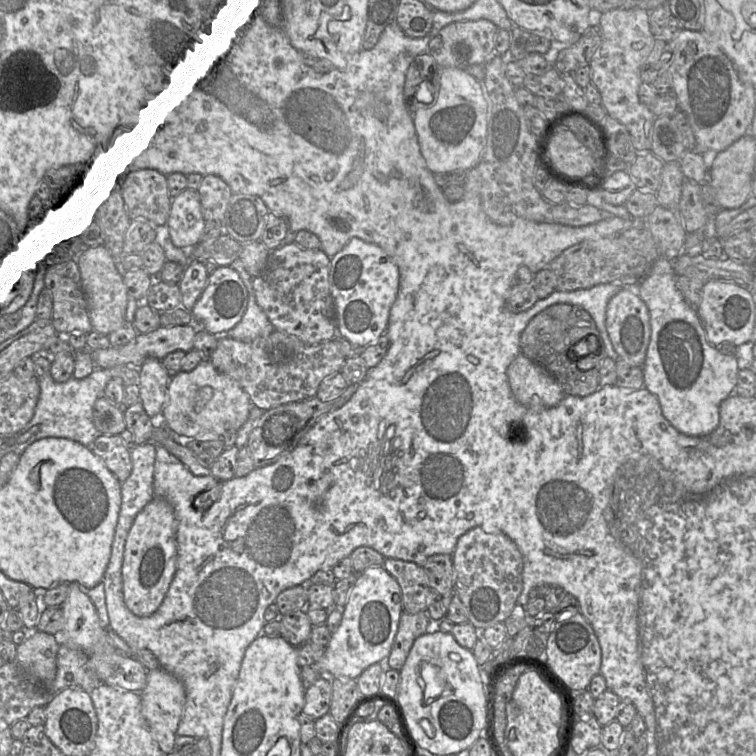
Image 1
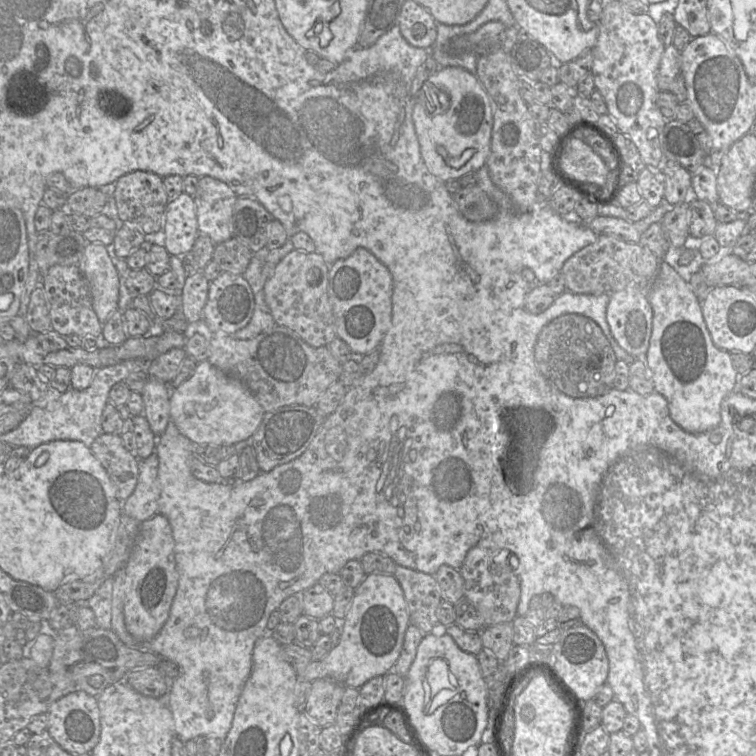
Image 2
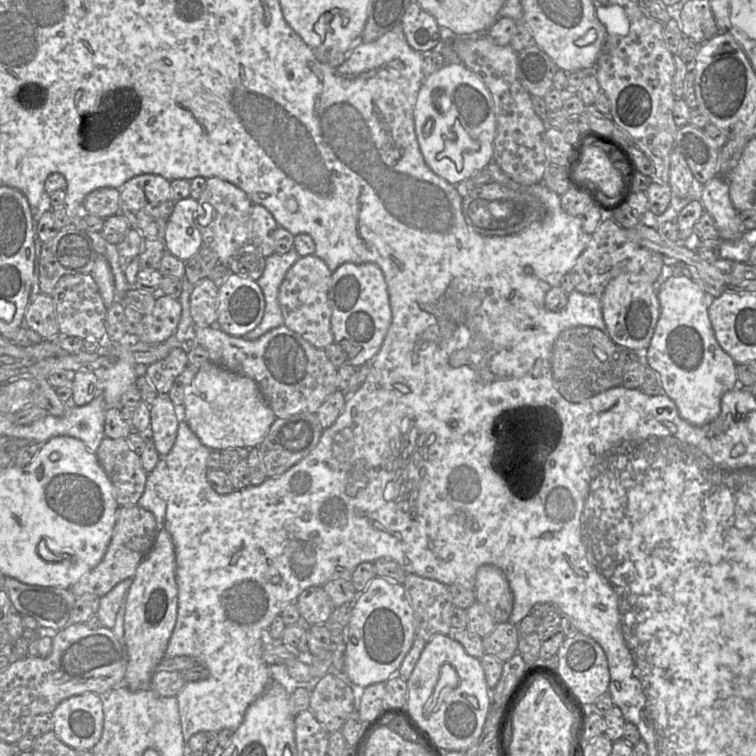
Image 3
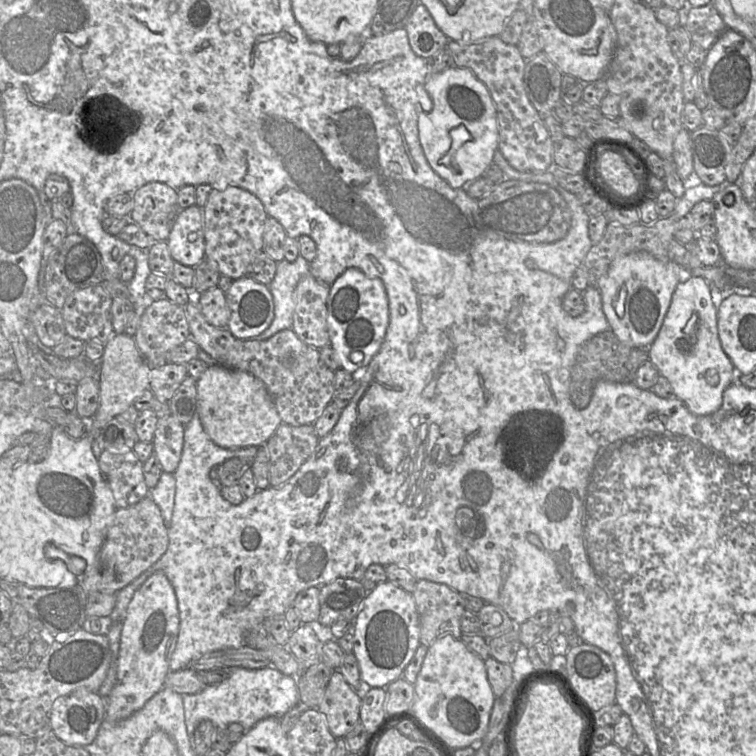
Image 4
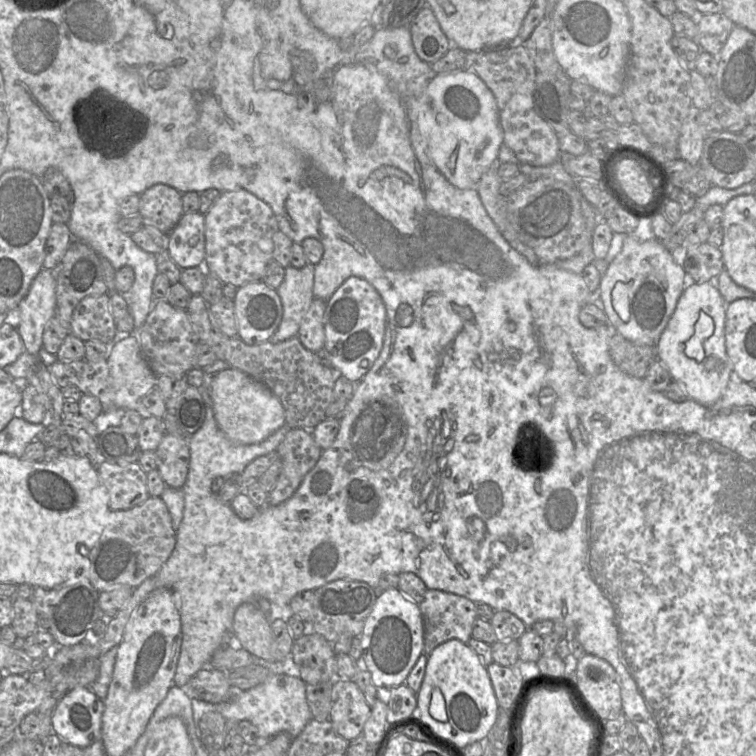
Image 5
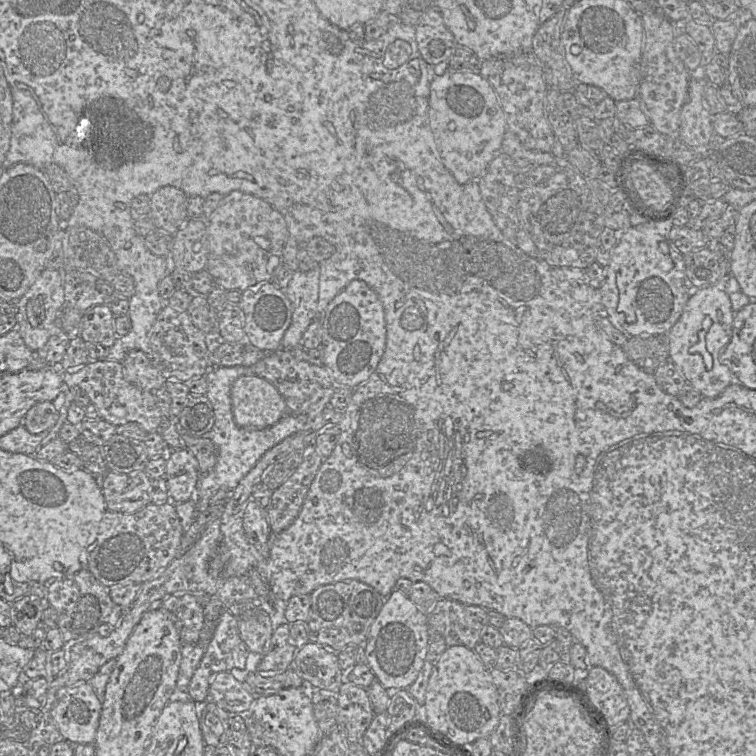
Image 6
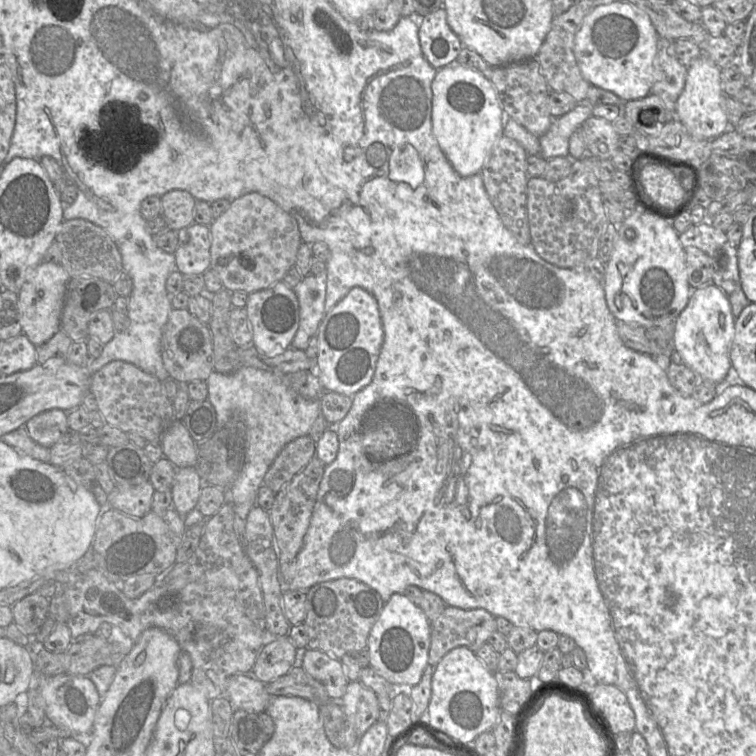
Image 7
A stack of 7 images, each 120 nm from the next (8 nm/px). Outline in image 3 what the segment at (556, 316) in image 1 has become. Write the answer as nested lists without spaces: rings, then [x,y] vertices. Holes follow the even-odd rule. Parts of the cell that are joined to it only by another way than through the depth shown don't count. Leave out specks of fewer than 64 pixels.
[[[589,326],[562,331],[551,353],[552,378],[558,392],[570,403],[579,403],[608,389],[622,386],[629,349],[615,343],[609,334]]]

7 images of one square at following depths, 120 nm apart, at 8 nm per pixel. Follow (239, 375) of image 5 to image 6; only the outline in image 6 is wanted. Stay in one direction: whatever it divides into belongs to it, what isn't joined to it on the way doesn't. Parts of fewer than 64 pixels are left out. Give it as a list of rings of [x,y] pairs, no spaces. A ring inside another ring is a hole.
[[[257,375],[239,377],[231,387],[233,416],[246,429],[264,429],[277,423],[288,412],[277,388]]]

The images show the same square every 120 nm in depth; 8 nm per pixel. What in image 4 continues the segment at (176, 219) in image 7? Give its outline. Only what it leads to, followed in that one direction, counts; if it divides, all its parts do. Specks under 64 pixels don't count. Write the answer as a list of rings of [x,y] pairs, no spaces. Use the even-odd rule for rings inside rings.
[[[149,182],[133,193],[134,207],[129,215],[152,242],[167,241],[173,222],[181,210],[177,190],[161,182]]]

